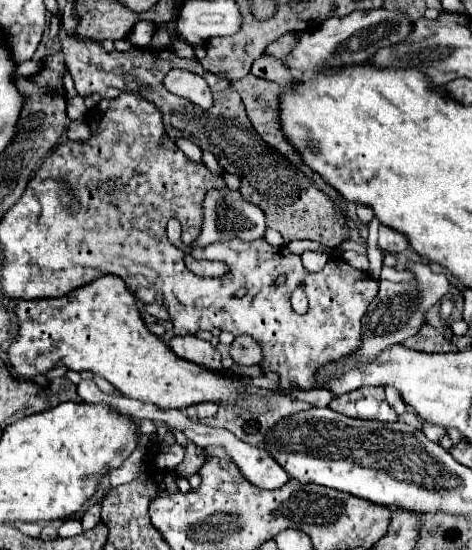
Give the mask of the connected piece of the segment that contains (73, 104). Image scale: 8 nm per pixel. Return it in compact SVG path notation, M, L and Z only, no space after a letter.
M76 95L67 101L67 115L75 120L84 117L88 109L85 105L84 98Z

